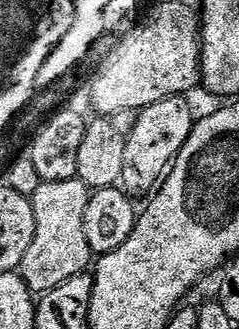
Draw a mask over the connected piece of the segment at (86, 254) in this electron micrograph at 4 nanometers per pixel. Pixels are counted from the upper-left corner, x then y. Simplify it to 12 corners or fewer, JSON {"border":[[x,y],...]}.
{"border":[[43,181],[20,276],[41,295],[91,268],[91,192]]}

